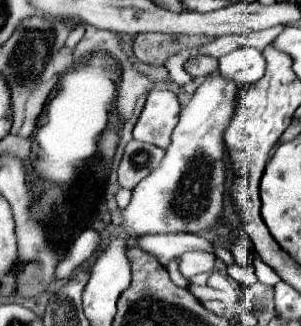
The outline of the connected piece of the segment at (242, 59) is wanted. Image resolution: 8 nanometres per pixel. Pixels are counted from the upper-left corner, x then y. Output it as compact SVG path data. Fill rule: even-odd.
M240 47L220 57L220 75L234 81L238 87L258 81L264 75L264 57L254 47Z

